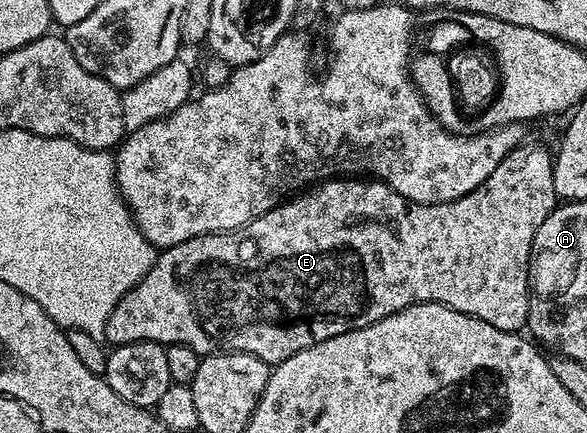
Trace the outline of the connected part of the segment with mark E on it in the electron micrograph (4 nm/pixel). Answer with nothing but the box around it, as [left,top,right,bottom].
[131,143,558,366]

